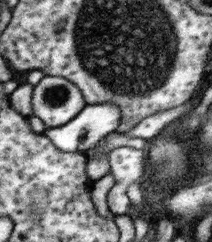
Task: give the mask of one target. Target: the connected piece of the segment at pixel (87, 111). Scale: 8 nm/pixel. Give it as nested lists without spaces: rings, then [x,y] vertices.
[[[86,103],[73,120],[61,127],[47,128],[46,137],[61,151],[84,152],[98,145],[119,123],[119,109],[111,103]]]

